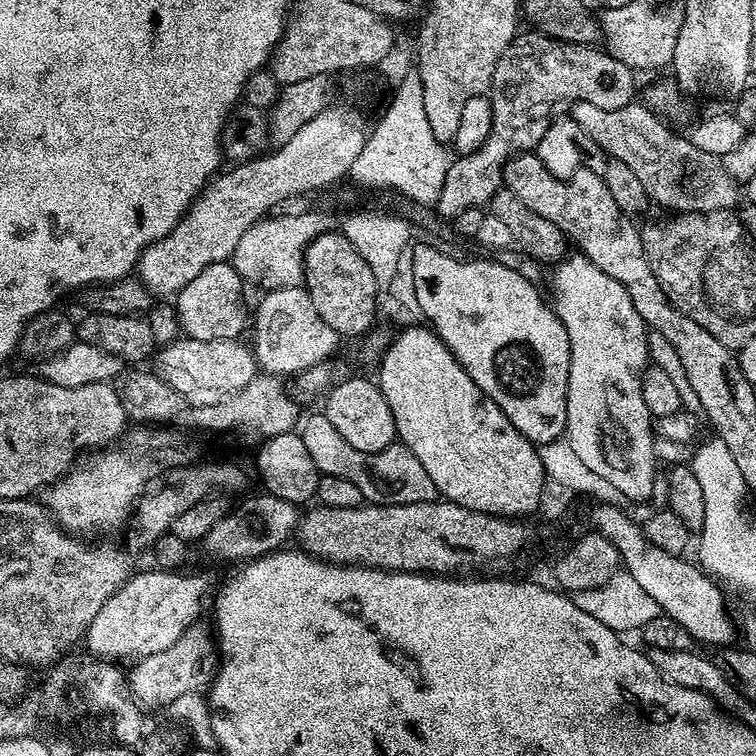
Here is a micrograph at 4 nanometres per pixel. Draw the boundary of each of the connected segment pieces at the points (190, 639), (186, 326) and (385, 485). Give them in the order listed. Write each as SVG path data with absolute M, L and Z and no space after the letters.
M197 622L189 626L189 628L181 634L178 642L174 642L174 646L166 646L166 650L158 650L158 654L150 654L149 656L141 656L139 660L131 665L131 672L126 678L126 688L130 693L131 699L135 700L137 705L144 710L152 710L148 708L167 709L170 702L174 702L174 698L182 698L182 694L190 694L191 692L200 692L207 689L212 683L213 676L216 675L218 667L218 652L214 647L214 632L211 627L208 628L204 622Z
M230 262L206 266L190 286L176 293L174 303L176 313L180 319L180 331L189 340L201 340L202 342L218 342L219 340L240 340L243 332L246 332L246 320L244 324L244 288L246 281L236 272L236 267Z
M316 410L313 416L306 416L298 431L321 476L346 478L354 482L354 486L362 490L362 498L368 504L409 504L437 499L438 493L434 482L430 482L430 474L426 474L422 462L414 458L405 444L394 442L386 450L377 452L354 450L354 446L350 446L350 442L346 442L346 438L342 438L342 434L334 430L330 418L326 418L323 411Z

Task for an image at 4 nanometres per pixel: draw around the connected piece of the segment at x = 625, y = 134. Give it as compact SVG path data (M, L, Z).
M578 100L571 108L570 119L578 122L578 126L598 142L605 157L630 166L653 205L661 204L672 214L726 212L737 207L741 189L740 192L736 189L739 188L737 181L724 175L720 157L698 150L687 135L675 136L647 104L633 102L622 106L622 110L601 110L594 102Z

